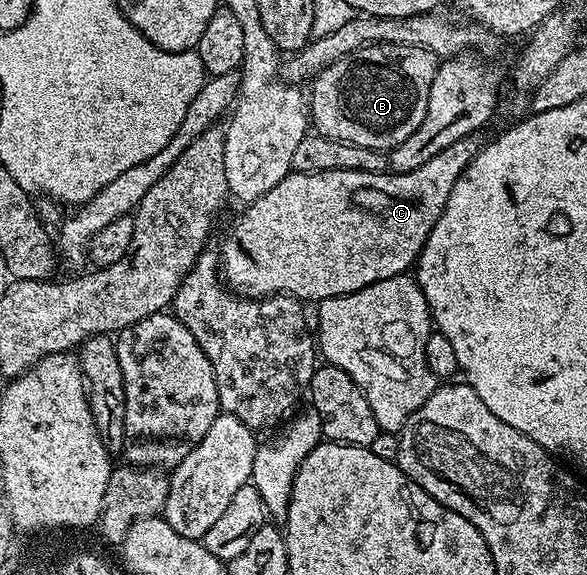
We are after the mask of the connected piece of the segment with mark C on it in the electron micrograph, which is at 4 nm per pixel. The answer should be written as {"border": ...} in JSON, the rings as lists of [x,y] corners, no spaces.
{"border":[[[474,133],[459,137],[459,141],[447,145],[447,149],[435,153],[435,157],[431,157],[431,161],[419,165],[419,169],[411,169],[410,171],[396,173],[382,173],[379,171],[298,171],[283,177],[283,181],[279,181],[279,185],[275,185],[275,189],[271,189],[263,197],[252,200],[246,206],[249,208],[238,217],[233,232],[226,237],[225,244],[219,247],[219,271],[224,282],[236,294],[246,297],[283,294],[292,295],[293,298],[302,301],[308,301],[308,299],[320,301],[346,295],[347,293],[355,293],[375,281],[383,281],[396,275],[406,274],[416,264],[417,258],[421,256],[421,250],[425,242],[429,240],[430,233],[433,232],[435,221],[439,221],[439,217],[447,205],[447,197],[451,197],[451,189],[455,185],[455,181],[465,172],[465,166],[481,151],[483,139],[480,139],[479,136],[480,134]]]}

